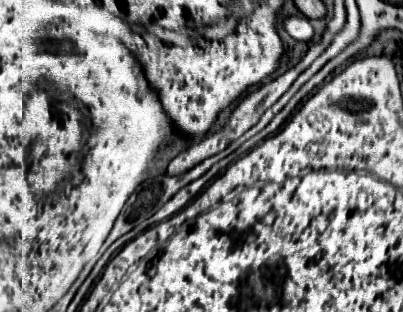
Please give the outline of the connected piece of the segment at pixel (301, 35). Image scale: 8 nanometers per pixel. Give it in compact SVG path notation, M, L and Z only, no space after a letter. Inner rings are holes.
M290 16L290 18L284 20L284 28L286 28L286 32L288 32L292 38L296 38L296 40L308 42L308 40L312 40L312 36L314 36L314 28L312 28L312 24L310 24L308 18Z

